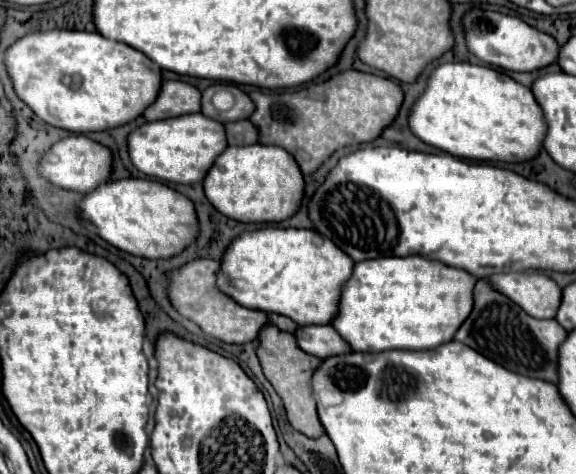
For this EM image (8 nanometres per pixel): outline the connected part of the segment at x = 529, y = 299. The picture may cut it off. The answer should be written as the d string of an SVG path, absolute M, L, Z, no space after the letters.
M516 271L516 273L496 273L490 279L490 285L520 305L530 317L552 319L556 315L556 305L560 305L560 287L542 271Z

